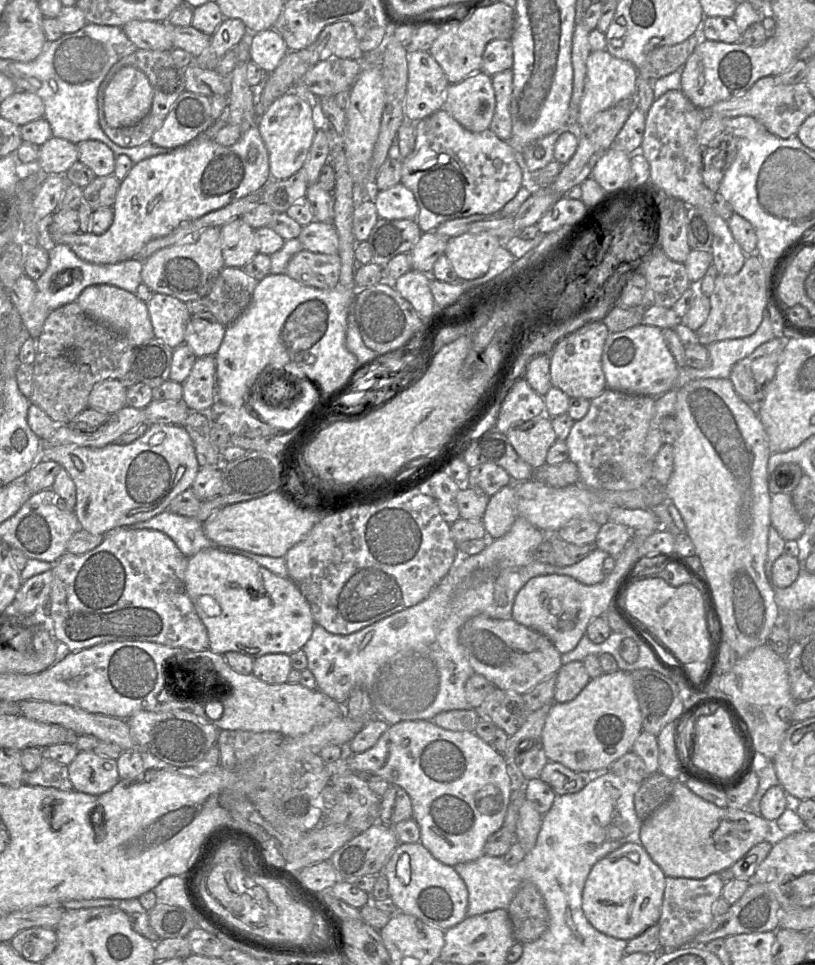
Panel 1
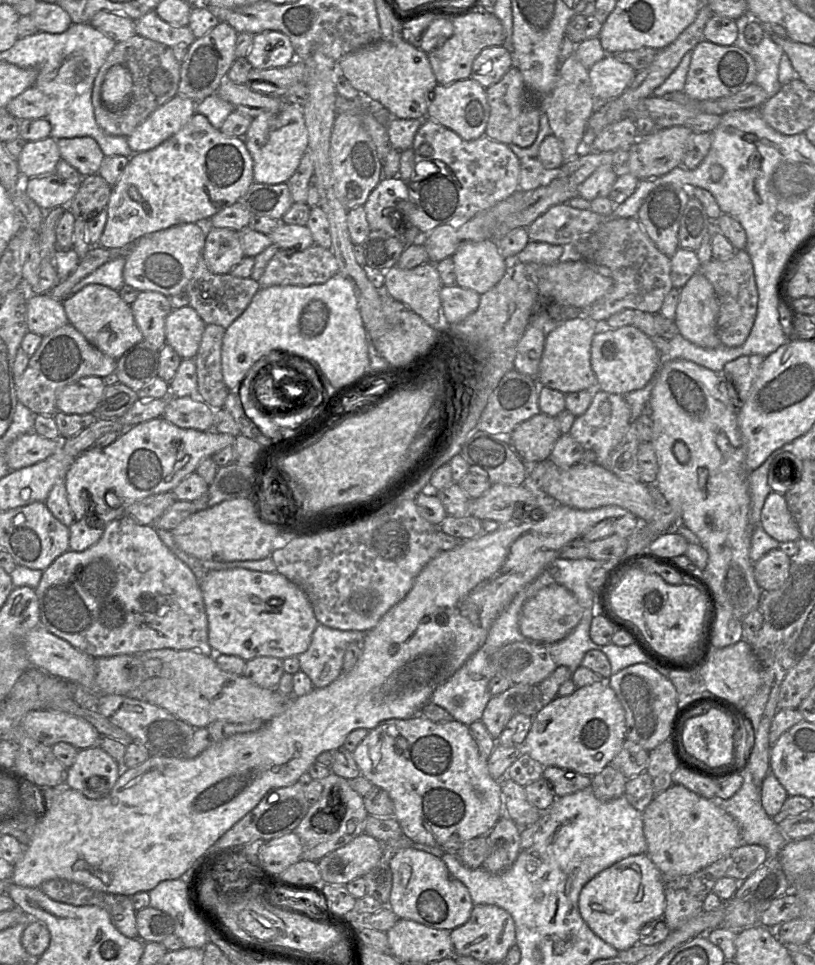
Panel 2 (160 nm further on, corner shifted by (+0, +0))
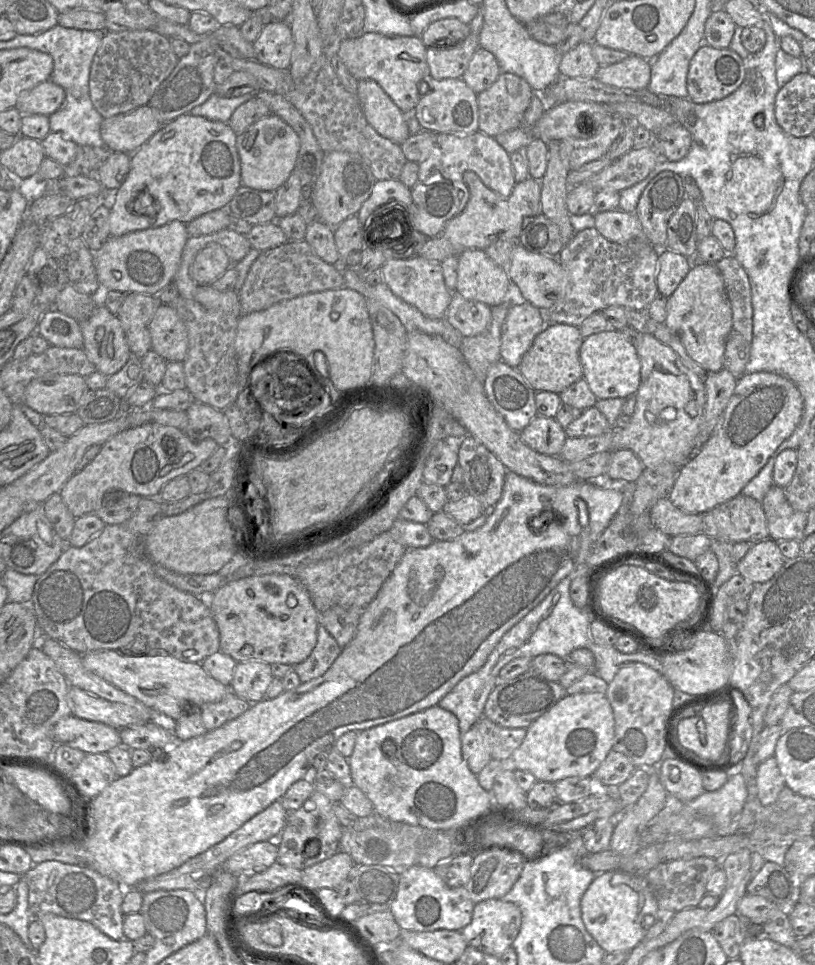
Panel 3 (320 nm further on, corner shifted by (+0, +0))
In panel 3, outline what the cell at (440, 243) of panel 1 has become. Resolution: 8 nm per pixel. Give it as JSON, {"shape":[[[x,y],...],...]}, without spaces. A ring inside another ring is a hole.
{"shape":[[[465,172],[464,180],[470,193],[468,203],[462,213],[446,223],[442,232],[457,253],[471,248],[485,250],[498,239],[518,241],[521,231],[529,221],[541,213],[540,180],[528,177],[524,181],[516,182],[508,196],[501,195],[485,186],[474,172]]]}

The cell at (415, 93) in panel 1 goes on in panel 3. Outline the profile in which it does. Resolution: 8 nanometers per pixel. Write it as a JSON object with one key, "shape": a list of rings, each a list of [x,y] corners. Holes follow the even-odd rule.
{"shape":[[[375,32],[354,35],[339,41],[336,53],[357,80],[377,82],[402,112],[413,112],[419,99],[418,82],[430,76],[426,47],[421,36],[384,36]]]}

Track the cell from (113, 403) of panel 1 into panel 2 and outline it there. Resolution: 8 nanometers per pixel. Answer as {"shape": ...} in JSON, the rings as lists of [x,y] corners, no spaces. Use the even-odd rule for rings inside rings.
{"shape":[[[83,377],[58,393],[57,409],[65,414],[92,413],[100,402],[105,387],[101,377]]]}

